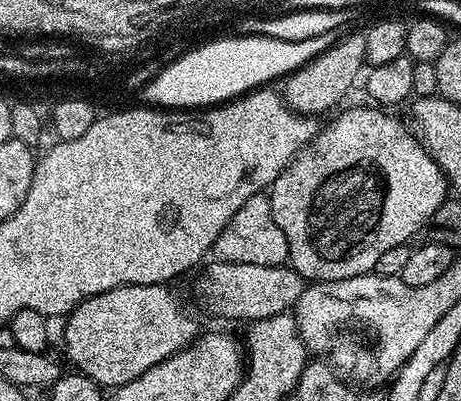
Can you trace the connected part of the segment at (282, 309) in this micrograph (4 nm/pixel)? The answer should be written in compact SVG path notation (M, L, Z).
M212 260L210 264L200 275L195 293L209 312L216 313L227 321L250 323L257 319L269 319L269 315L291 313L297 299L301 299L301 291L305 287L305 279L290 264L261 267L258 263L216 260Z

